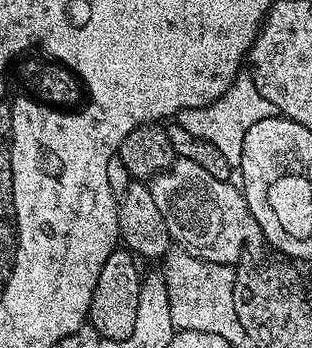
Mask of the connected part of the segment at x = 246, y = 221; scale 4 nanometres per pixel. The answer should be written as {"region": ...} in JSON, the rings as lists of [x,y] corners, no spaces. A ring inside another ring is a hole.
{"region":[[[175,160],[170,168],[154,176],[149,186],[156,208],[164,215],[171,242],[200,259],[237,266],[246,244],[259,236],[258,224],[241,188],[216,179],[216,175],[208,175],[200,163]]]}

